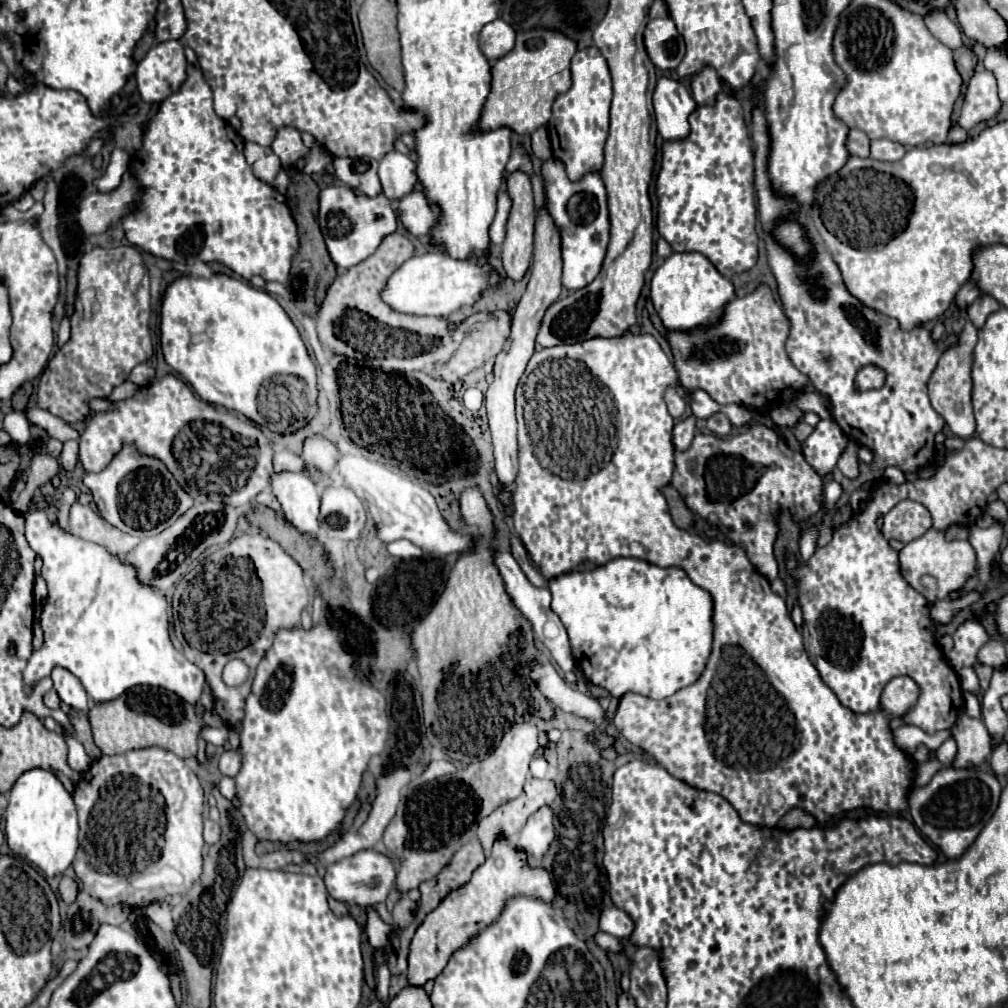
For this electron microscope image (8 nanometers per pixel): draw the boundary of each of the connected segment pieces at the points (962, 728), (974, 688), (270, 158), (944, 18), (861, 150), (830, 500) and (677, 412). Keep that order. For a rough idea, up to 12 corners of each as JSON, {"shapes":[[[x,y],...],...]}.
{"shapes":[[[960,715],[954,767],[978,767],[994,751],[982,719]],[[962,667],[958,671],[964,691],[980,691],[976,669]],[[248,141],[246,161],[254,175],[272,185],[282,169],[270,147]],[[942,11],[926,17],[932,35],[950,49],[962,45],[960,27]],[[852,129],[848,151],[858,157],[870,155],[870,139]],[[832,475],[824,481],[824,505],[832,507],[838,501],[842,487]],[[666,395],[668,411],[674,419],[684,413],[680,395]]]}

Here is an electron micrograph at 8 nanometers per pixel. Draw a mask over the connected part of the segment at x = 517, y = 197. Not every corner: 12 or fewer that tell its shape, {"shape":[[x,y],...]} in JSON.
{"shape":[[526,173],[506,181],[512,211],[502,245],[506,275],[530,269],[536,209]]}

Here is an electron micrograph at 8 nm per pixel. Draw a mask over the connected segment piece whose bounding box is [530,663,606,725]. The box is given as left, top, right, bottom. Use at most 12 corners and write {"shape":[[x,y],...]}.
{"shape":[[550,663],[532,665],[530,677],[562,711],[598,725],[596,699],[570,689]]}

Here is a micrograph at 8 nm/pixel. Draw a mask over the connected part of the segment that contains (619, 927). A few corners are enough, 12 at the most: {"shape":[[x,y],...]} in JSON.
{"shape":[[618,907],[604,909],[600,931],[618,939],[632,935],[632,919]]}

